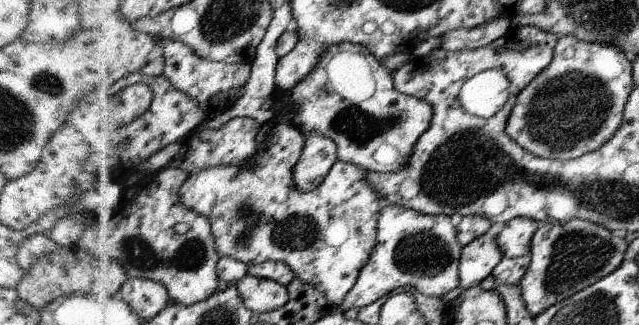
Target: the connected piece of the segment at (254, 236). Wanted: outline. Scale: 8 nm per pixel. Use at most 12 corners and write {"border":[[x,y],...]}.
{"border":[[301,129],[194,171],[221,257],[286,263],[343,309],[383,202],[340,159],[300,189]]}

